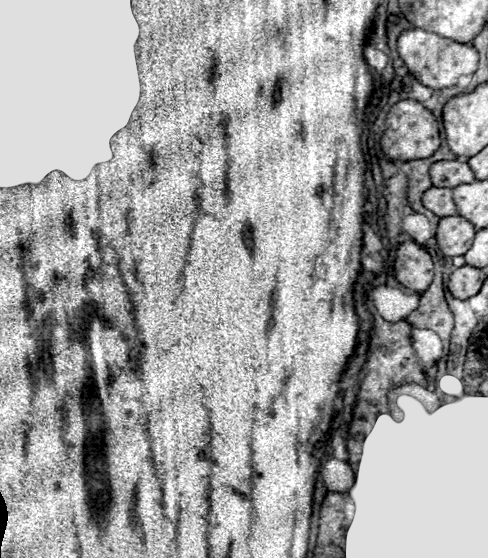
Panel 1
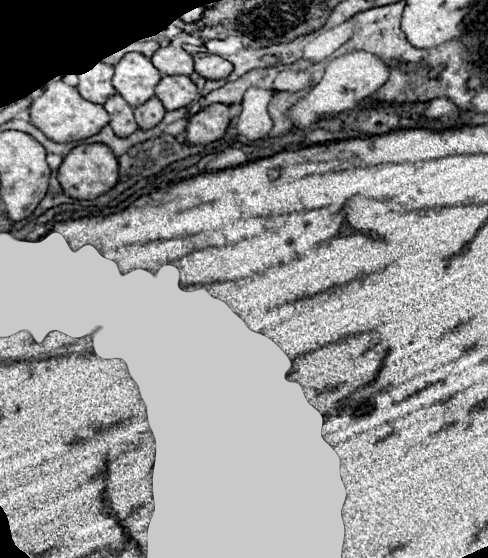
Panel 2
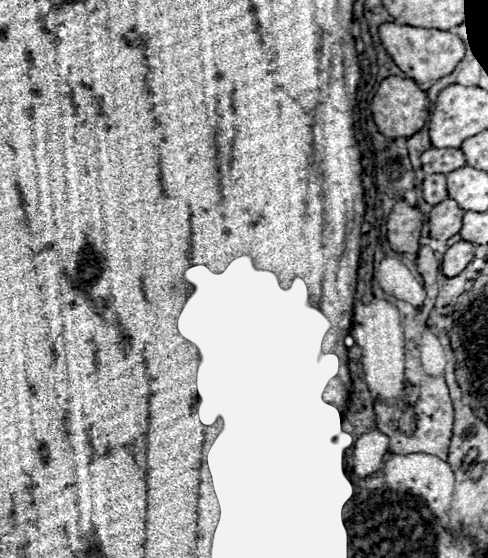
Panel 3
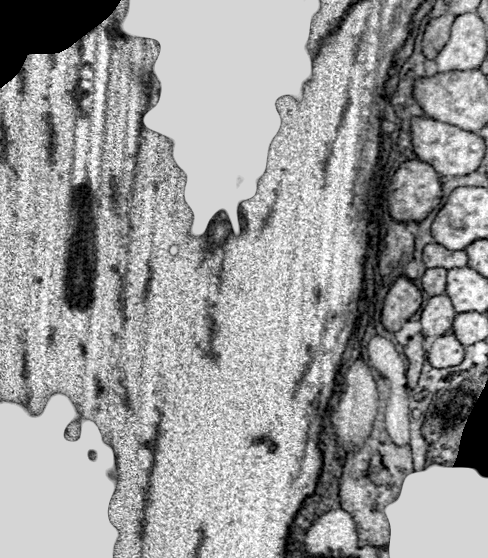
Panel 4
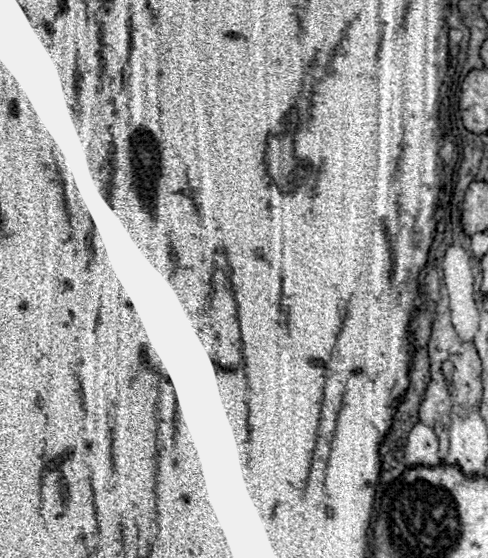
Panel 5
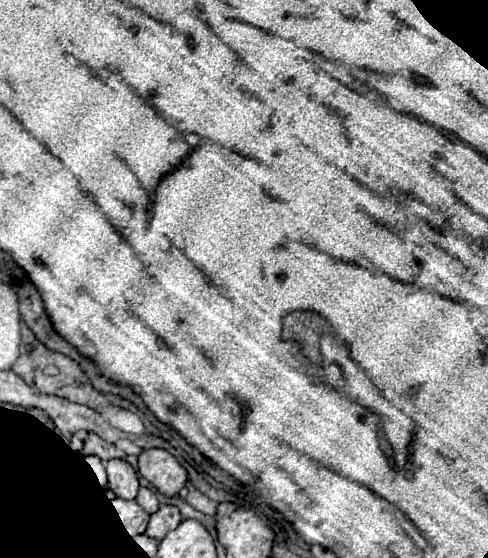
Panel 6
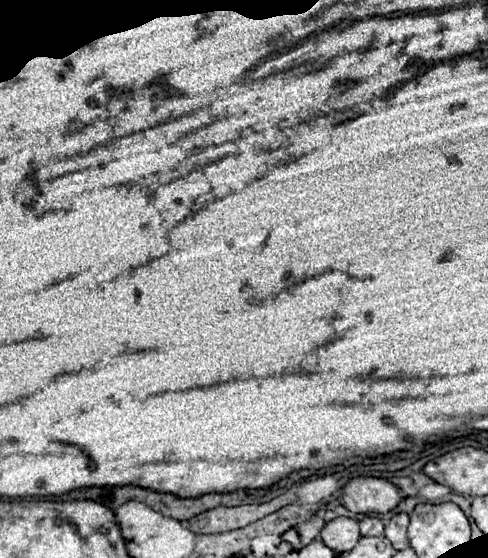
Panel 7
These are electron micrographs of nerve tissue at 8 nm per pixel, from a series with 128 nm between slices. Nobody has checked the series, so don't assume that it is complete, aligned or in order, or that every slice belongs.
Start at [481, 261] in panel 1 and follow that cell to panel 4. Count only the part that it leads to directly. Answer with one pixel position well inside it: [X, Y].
[471, 327]

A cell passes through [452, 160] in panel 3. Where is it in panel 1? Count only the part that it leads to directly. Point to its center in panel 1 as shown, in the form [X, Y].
[450, 173]

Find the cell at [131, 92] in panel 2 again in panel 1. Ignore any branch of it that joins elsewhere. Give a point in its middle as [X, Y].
[481, 202]

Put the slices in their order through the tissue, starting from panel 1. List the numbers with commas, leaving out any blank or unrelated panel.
1, 2, 3, 4, 5, 6, 7

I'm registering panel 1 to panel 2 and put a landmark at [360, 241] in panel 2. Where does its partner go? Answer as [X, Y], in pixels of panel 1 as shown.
[252, 353]

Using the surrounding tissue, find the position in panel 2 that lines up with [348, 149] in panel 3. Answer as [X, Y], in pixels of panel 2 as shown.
[137, 203]

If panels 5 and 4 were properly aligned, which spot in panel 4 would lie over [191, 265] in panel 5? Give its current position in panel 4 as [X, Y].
[114, 336]

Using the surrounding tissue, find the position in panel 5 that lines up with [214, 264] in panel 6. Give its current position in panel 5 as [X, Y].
[286, 276]

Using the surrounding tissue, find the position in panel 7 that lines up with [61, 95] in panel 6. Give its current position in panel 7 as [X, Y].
[0, 339]

